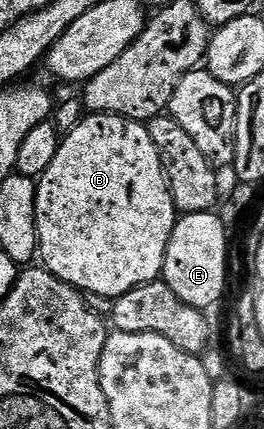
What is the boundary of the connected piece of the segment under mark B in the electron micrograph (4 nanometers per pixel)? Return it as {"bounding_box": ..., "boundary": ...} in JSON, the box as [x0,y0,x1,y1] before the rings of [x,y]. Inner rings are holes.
{"bounding_box":[35,114,179,302],"boundary":[[[96,114],[86,115],[81,124],[75,126],[75,130],[64,133],[59,146],[59,154],[55,154],[51,166],[47,166],[47,170],[37,180],[35,214],[37,215],[37,246],[40,263],[48,268],[51,274],[55,274],[63,282],[76,288],[78,292],[88,294],[90,297],[106,296],[106,301],[109,302],[116,300],[118,296],[127,294],[127,290],[135,290],[161,276],[167,254],[167,242],[171,238],[171,230],[177,225],[179,219],[177,207],[171,198],[169,178],[165,175],[164,166],[161,165],[161,155],[157,152],[157,144],[151,142],[148,127],[140,120],[129,120],[125,116],[98,116]]]}

